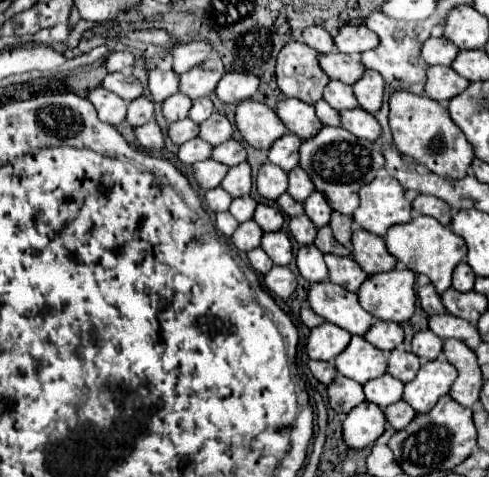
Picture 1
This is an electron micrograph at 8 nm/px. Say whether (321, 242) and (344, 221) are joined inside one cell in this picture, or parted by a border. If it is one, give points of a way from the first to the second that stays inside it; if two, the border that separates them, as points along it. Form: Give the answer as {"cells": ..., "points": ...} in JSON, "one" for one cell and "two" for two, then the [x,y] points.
{"cells":"two","points":[[328,225],[330,226],[332,233],[334,234],[334,239],[336,239],[336,241],[338,241],[338,243],[341,243],[344,247]]}

